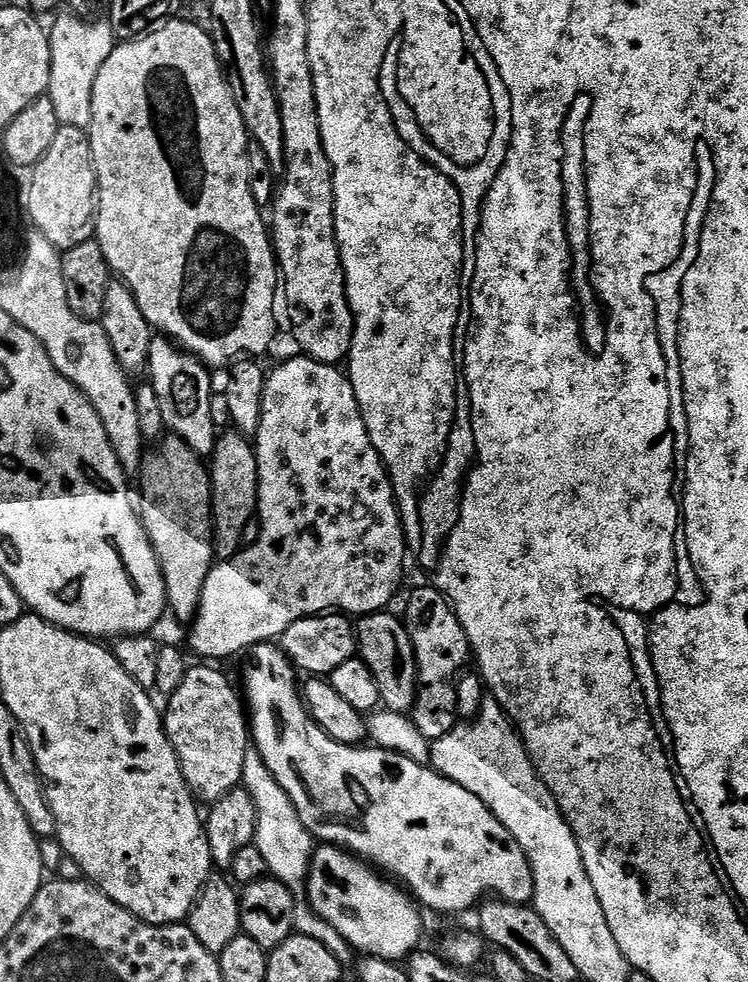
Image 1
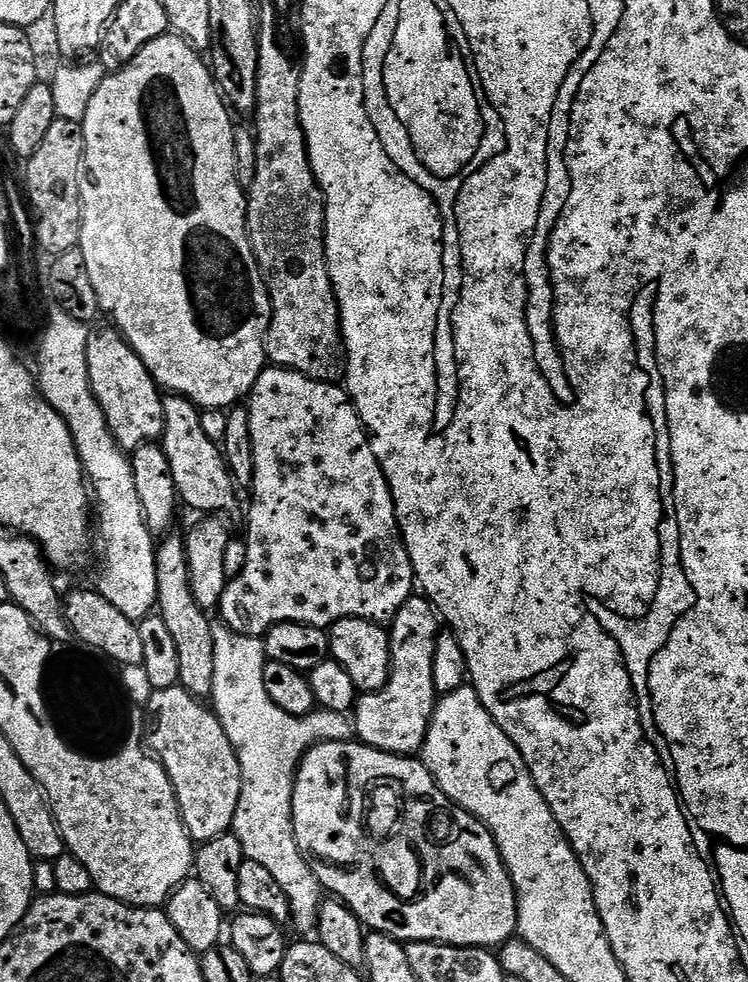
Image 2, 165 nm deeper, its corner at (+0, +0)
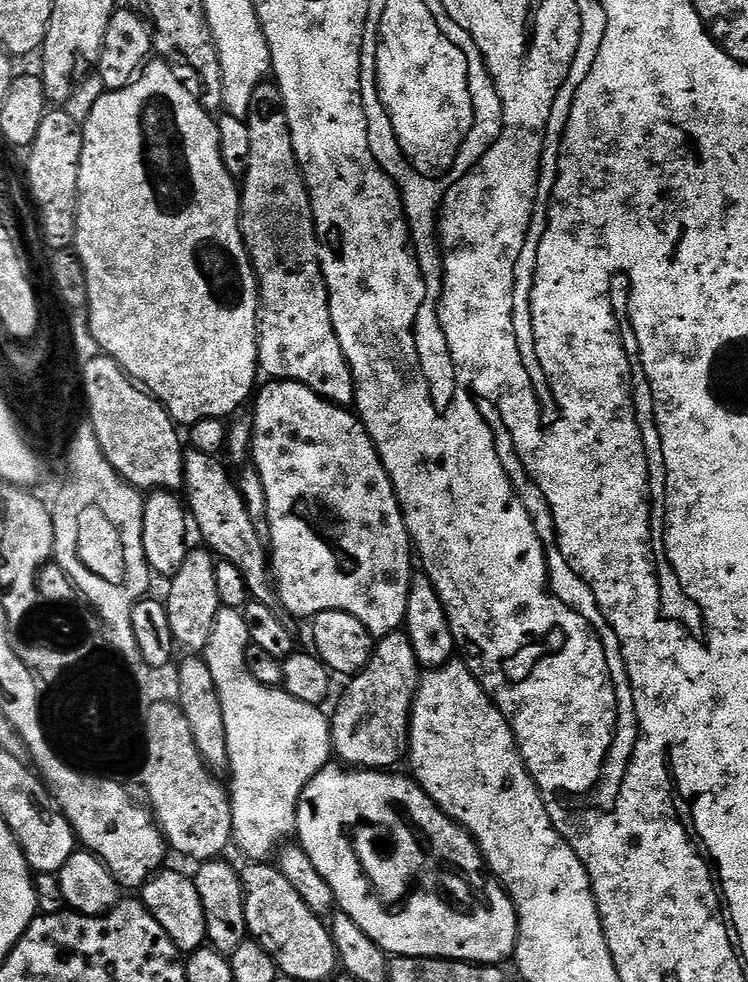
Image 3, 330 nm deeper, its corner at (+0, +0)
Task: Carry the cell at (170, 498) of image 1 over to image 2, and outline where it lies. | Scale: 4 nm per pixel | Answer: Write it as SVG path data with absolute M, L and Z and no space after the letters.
M168 534L159 541L156 550L156 573L158 574L158 590L156 602L158 615L170 630L178 648L180 669L179 687L193 692L201 698L211 697L214 690L214 627L208 621L209 613L194 598L194 590L190 590L190 566L186 556L185 537Z

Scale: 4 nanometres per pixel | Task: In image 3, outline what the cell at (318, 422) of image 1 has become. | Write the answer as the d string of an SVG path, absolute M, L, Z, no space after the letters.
M269 379L267 383L268 385L264 389L261 387L254 396L256 416L251 417L252 451L250 456L262 478L262 486L266 486L266 506L270 514L270 567L280 594L280 608L288 611L292 616L305 616L305 618L317 616L326 610L342 610L346 614L354 614L354 618L358 618L358 622L362 622L362 626L366 626L366 630L374 638L397 631L403 625L406 614L408 587L414 575L414 569L412 569L414 552L410 547L408 528L404 525L404 512L400 508L399 500L396 499L392 479L388 476L388 471L384 469L383 462L380 461L380 455L376 452L370 434L360 423L359 416L353 414L347 407L331 404L304 384L293 380L274 379Z

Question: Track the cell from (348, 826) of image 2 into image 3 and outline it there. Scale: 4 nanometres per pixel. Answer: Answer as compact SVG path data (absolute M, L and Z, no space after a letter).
M329 762L321 772L314 774L302 790L300 801L296 807L296 831L298 843L306 850L310 862L318 869L318 874L326 878L326 886L336 899L335 907L346 913L363 932L389 957L394 956L425 956L426 958L438 958L439 960L465 960L468 964L500 966L503 960L513 955L516 951L516 938L518 929L516 926L516 908L512 905L512 899L488 871L484 856L480 853L480 845L475 838L466 831L457 820L451 820L435 802L416 783L415 779L407 775L395 776L392 770L357 770L351 766L341 766L336 762Z

